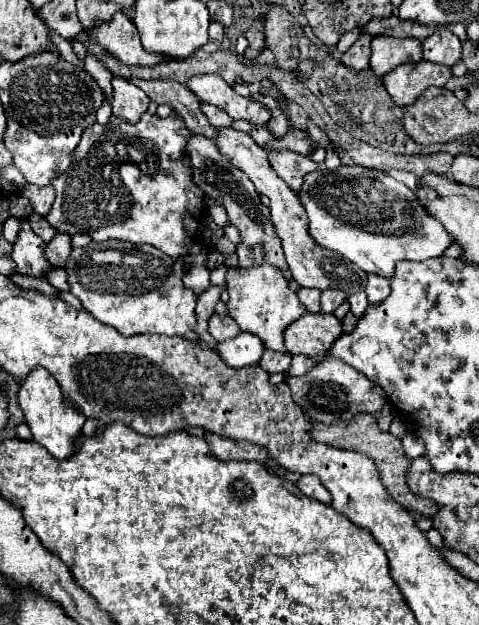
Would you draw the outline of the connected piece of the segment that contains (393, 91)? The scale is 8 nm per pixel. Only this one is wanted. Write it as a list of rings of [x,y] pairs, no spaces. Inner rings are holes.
[[[420,61],[396,67],[392,73],[384,75],[384,87],[390,93],[392,101],[400,107],[412,105],[428,87],[442,87],[452,77],[450,67]]]

